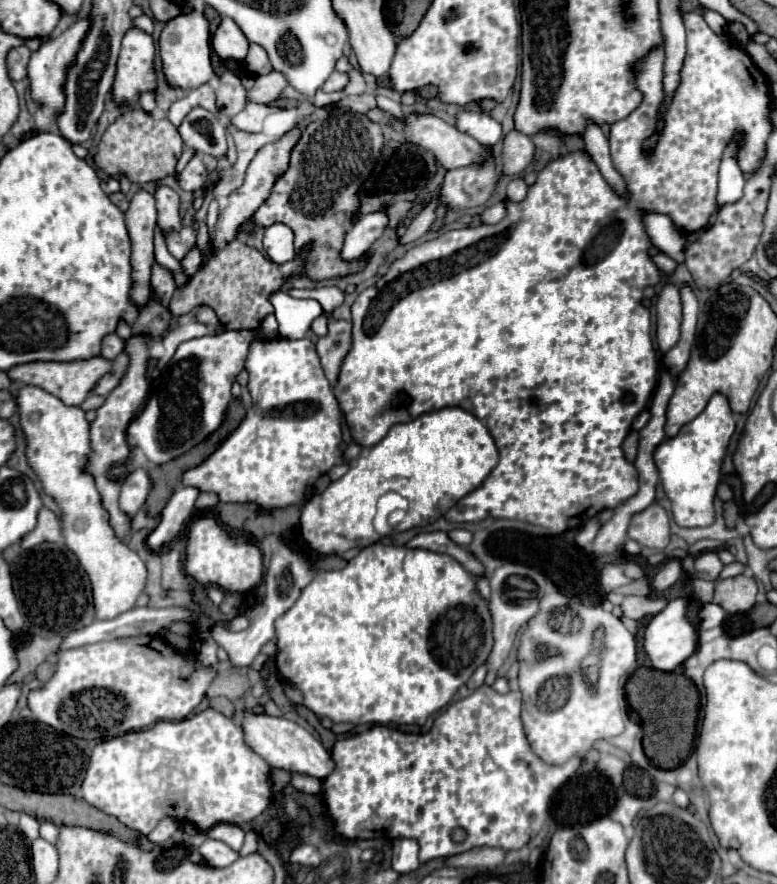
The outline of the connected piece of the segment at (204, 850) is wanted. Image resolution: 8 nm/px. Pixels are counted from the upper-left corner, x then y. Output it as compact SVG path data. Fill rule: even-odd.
M205 839L203 845L199 847L199 853L211 867L227 867L231 865L239 855L231 851L225 843L219 843L215 839Z

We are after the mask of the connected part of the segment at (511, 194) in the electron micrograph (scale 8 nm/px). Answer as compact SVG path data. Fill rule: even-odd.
M513 179L507 185L507 199L509 201L523 201L527 195L527 185L523 179Z

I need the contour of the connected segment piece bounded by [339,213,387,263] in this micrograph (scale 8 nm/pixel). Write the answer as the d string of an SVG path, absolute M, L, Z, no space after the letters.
M371 213L363 215L345 235L343 249L341 249L341 259L345 263L357 261L371 245L375 239L381 237L381 233L387 229L387 215L383 213Z

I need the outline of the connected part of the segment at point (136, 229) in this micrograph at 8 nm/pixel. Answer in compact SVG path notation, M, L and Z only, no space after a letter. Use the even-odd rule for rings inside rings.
M139 191L131 203L129 209L125 211L125 223L127 223L127 231L131 237L131 303L141 311L143 307L149 305L151 299L151 267L155 263L153 259L153 233L157 227L157 209L155 209L155 199L153 195L149 195L147 191Z

